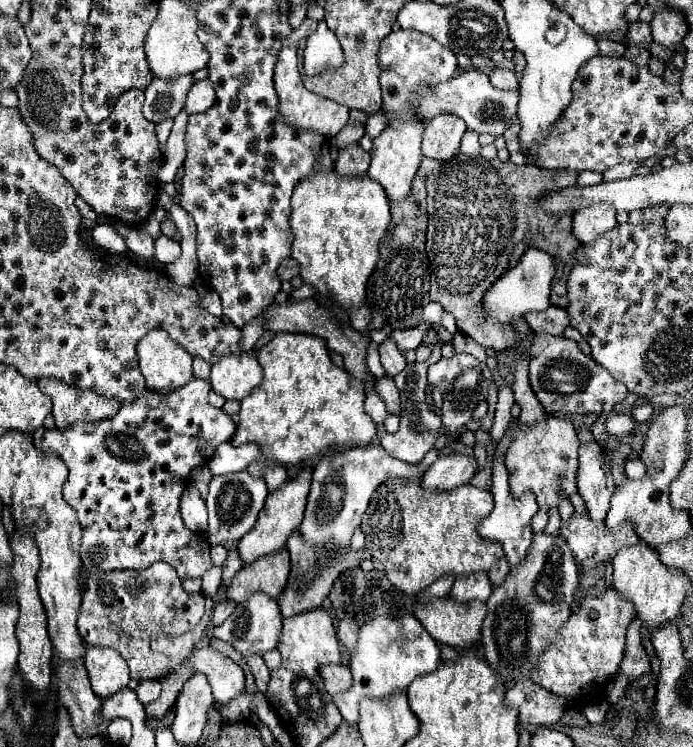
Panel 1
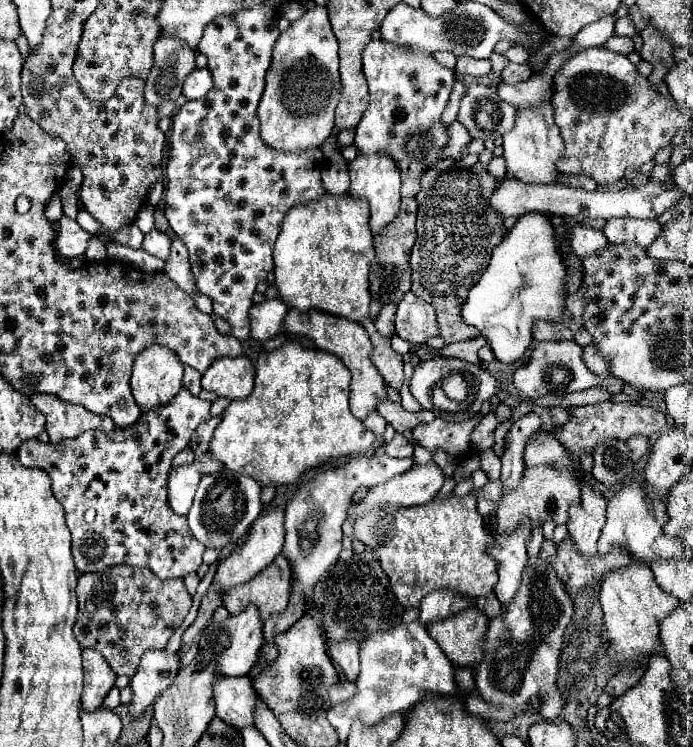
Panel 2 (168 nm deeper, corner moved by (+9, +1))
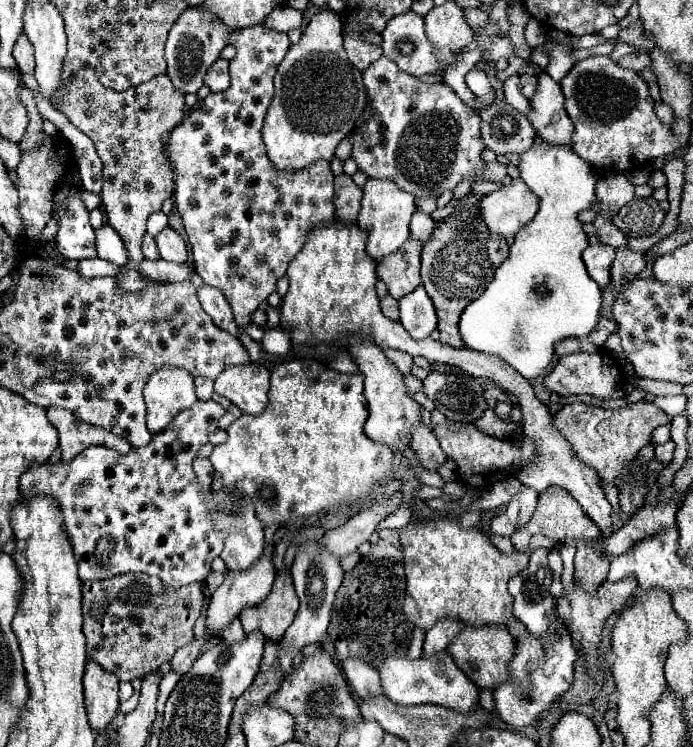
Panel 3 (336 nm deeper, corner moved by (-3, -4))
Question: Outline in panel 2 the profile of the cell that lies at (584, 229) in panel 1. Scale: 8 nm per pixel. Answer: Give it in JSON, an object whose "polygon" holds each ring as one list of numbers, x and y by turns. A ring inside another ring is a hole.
{"polygon":[[578,222,572,230,572,250,580,256,586,258,590,254,596,254,598,250,602,250,604,246,608,246,608,240,604,236,604,230,596,230,592,226,586,226,582,222]]}

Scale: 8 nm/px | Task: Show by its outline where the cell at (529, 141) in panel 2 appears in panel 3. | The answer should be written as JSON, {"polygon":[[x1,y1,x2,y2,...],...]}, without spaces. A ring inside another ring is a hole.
{"polygon":[[534,143,526,153,520,155,520,177,528,189,540,199,540,209,536,217,516,233,516,241,510,247,508,259,496,269,494,279,488,283,484,293,474,299,460,315,460,335,464,347,472,351,482,351,486,355,496,355,514,367,522,377,540,377,552,363,554,345,568,337,588,335,600,319,602,291,586,273,582,251,588,247,588,235,582,229,578,213,588,209,594,197,596,175,592,167,580,159,570,145]]}

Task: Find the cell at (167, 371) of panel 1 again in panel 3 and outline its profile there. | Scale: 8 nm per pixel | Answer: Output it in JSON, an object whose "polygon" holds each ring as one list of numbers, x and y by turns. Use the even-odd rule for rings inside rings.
{"polygon":[[162,367,154,371,144,387,144,399,150,433,164,431,180,411,186,411,198,401,192,375,178,367]]}

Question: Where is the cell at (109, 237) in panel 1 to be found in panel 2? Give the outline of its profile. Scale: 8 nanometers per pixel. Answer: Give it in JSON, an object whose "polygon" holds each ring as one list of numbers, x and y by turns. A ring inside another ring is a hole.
{"polygon":[[68,216,60,218,60,230,56,236,56,250,58,254,66,256,66,258,74,258,74,256,82,256,88,248,88,242,92,238,92,234,88,234,86,230,80,228,80,224]]}

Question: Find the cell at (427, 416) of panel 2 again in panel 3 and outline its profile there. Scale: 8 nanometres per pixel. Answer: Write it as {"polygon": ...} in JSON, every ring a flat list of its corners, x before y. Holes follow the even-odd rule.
{"polygon":[[418,425,412,431,412,441,410,441,412,451,418,455,420,463,428,471,438,471,438,467,446,461,444,451,440,449,440,443,434,439,434,433,426,425]]}

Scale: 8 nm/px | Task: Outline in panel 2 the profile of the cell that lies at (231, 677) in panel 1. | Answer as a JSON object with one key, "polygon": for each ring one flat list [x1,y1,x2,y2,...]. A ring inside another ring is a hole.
{"polygon":[[216,676,212,692,218,718,238,730,254,724,256,692,252,690,252,680,248,676]]}

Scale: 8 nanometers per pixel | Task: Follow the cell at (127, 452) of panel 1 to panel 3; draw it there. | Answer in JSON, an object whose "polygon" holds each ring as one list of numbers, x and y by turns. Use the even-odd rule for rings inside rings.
{"polygon":[[196,401,190,409,176,415,166,431,152,435,146,447,132,449,124,457,114,449,94,445,70,463,30,465,20,477,20,493,24,499,32,499,34,495,50,495,56,499,64,515,64,535,72,543,78,561,80,581,108,579,122,573,146,573,160,577,166,587,180,589,208,577,212,561,222,553,224,531,218,531,208,517,212,513,212,495,206,495,200,487,192,461,198,449,206,445,208,437,218,429,218,419,224,413,226,409,214,401]]}

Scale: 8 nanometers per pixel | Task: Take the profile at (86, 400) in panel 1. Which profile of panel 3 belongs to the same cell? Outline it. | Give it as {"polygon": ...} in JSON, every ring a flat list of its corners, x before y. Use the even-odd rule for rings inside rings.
{"polygon":[[50,407,50,409,46,409,46,415,60,435,62,461,66,461,66,463,72,461,76,455,80,455,90,445,112,447,112,449,120,451,122,455,126,455,132,449,132,445,124,437,116,437,114,433,110,433,102,427,94,427,90,423,84,423,66,409]]}

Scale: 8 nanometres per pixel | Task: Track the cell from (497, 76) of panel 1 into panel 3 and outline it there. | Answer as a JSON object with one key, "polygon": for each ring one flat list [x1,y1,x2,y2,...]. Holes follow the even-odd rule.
{"polygon":[[548,73,538,75,538,89,530,103,532,111,528,119,532,121,538,135,552,145,572,145,574,125,564,109,560,85]]}

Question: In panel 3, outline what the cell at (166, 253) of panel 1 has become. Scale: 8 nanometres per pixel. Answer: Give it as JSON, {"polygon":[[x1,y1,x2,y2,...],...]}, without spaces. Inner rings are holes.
{"polygon":[[166,227,166,229,156,237,156,245,158,245,160,257,166,259,166,261,184,263,184,261,188,259,186,243,184,243,184,239,182,239,172,227]]}

